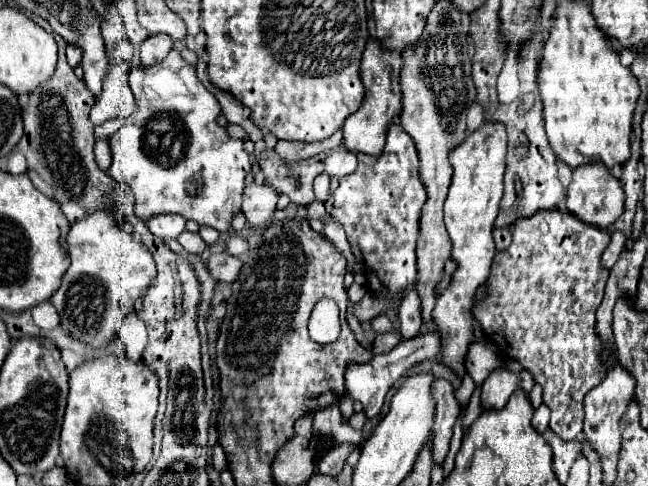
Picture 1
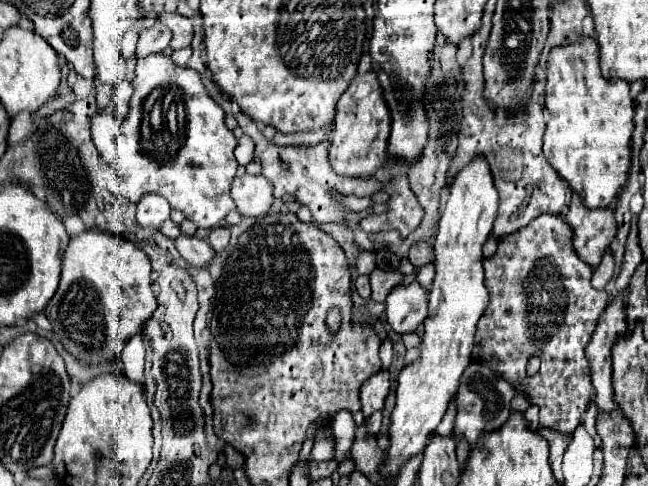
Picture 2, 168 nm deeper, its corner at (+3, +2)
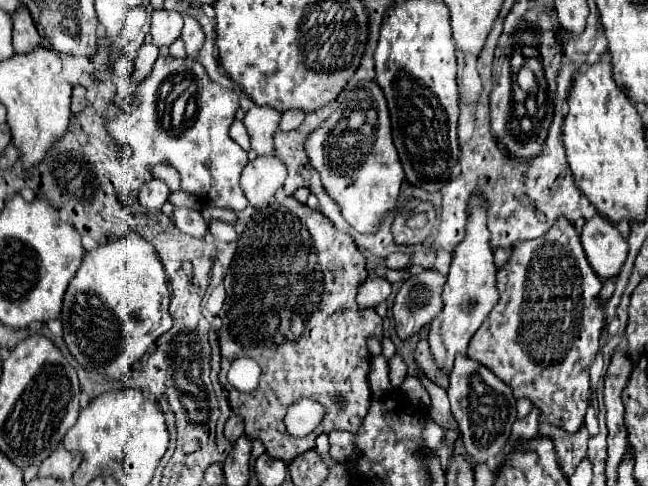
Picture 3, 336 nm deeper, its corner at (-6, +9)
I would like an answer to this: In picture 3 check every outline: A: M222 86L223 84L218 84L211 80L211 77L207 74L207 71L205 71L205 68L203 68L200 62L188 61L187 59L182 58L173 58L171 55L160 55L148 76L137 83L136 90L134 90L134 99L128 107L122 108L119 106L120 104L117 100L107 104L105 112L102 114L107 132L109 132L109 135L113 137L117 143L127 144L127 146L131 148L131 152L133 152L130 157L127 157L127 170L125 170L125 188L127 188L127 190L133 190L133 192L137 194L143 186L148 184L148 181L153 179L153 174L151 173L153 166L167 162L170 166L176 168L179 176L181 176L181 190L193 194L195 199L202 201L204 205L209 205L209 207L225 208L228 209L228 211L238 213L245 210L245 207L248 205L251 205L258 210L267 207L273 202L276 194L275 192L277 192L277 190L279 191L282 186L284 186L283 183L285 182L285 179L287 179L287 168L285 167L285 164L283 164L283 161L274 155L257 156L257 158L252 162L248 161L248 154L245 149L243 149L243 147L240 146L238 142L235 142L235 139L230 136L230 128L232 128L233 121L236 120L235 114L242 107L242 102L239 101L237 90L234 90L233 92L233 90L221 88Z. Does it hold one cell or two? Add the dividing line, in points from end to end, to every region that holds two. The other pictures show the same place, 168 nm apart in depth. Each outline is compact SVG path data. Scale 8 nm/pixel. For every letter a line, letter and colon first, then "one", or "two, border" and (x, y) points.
A: two, border (248, 161), (241, 170), (239, 185), (249, 204)

